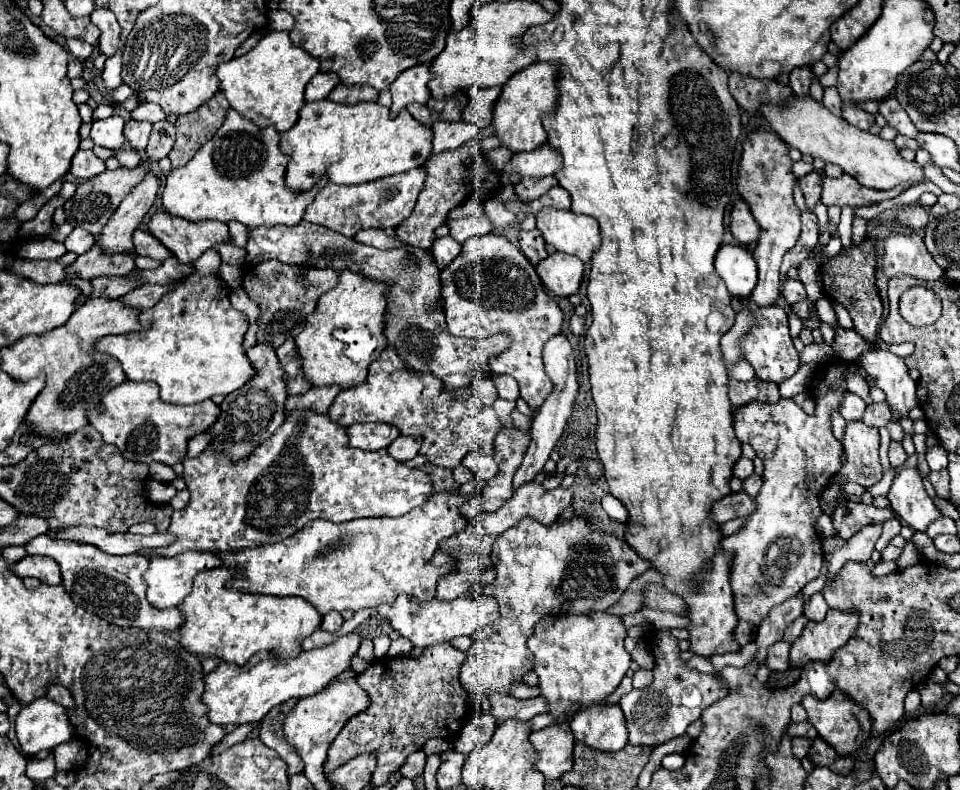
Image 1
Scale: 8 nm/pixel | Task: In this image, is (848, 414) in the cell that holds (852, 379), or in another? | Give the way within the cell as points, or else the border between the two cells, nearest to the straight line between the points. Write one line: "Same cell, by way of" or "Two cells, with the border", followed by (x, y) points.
Two cells, with the border (850, 393), (860, 396), (865, 401), (865, 404), (868, 405)

